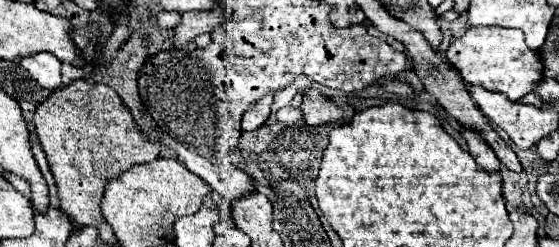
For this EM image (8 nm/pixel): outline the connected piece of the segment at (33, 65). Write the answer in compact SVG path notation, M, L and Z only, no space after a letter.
M36 53L30 57L24 57L20 61L20 65L30 73L30 77L34 81L38 81L38 85L42 85L44 89L54 89L60 85L60 61L50 55L50 53Z

